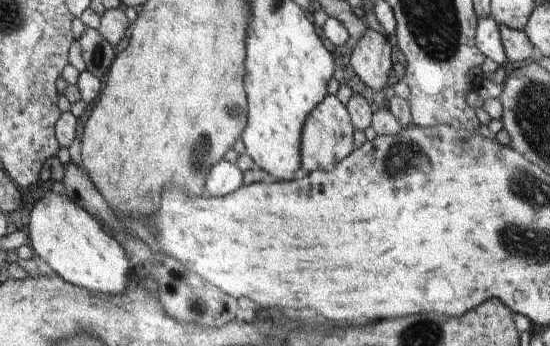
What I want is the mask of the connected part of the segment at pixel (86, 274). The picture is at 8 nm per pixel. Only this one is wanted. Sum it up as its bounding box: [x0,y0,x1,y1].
[29,190,131,293]

